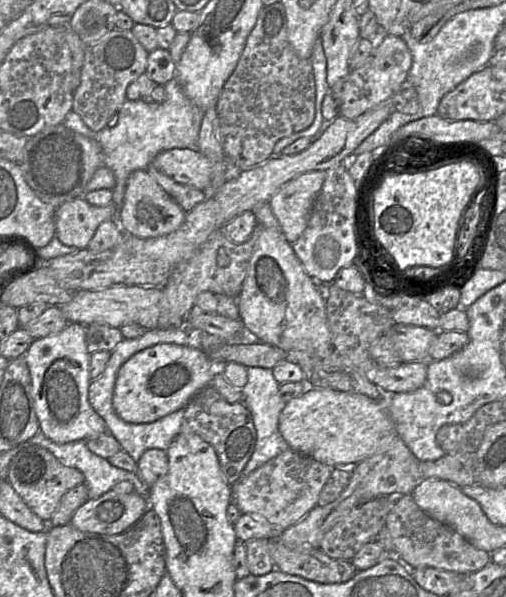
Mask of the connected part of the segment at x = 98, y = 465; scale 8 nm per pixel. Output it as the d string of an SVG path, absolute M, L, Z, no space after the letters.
M39 431L27 442L47 449L61 464L79 470L85 477L89 499L102 496L122 481L131 482L139 490L147 490L138 474L117 468L108 459L94 454L86 441L56 443Z

